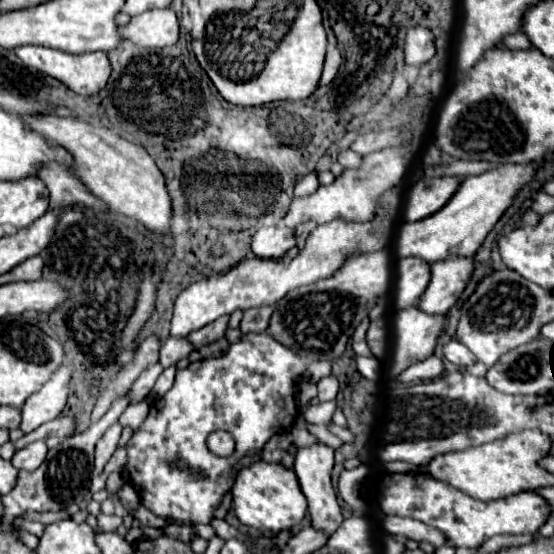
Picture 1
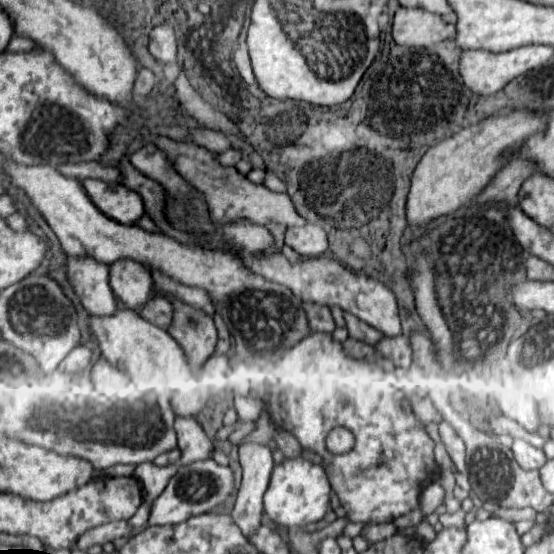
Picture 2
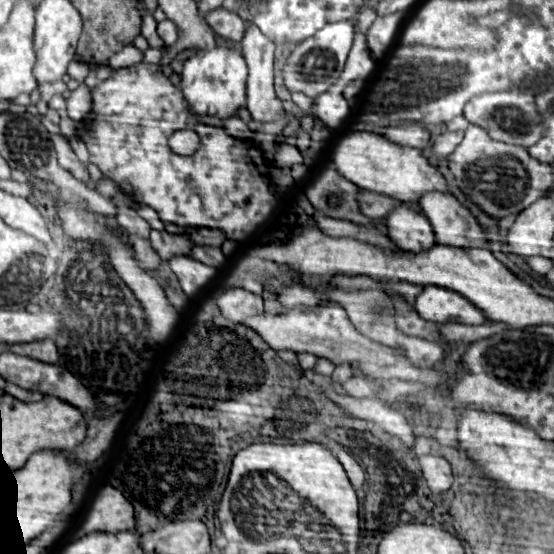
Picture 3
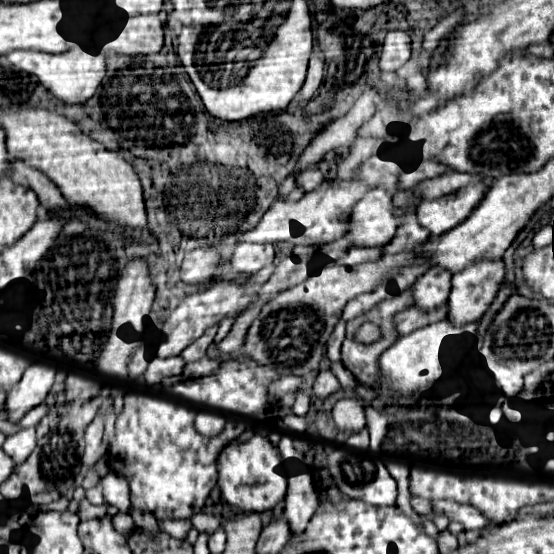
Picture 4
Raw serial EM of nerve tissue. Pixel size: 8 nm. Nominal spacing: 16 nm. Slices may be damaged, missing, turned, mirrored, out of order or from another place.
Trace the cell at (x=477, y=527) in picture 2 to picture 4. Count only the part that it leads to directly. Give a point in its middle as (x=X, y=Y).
(x=52, y=553)

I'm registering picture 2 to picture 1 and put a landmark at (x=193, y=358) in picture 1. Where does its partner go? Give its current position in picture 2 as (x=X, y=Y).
(x=378, y=359)

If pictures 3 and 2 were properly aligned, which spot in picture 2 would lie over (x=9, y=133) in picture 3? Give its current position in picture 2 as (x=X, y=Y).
(x=505, y=485)

